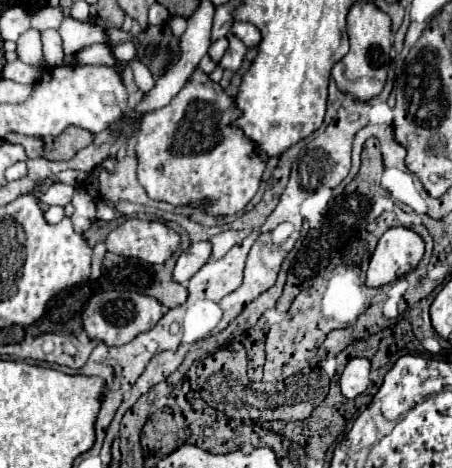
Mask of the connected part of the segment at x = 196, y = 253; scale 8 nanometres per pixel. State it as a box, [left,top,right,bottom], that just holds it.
[174,241,212,285]

